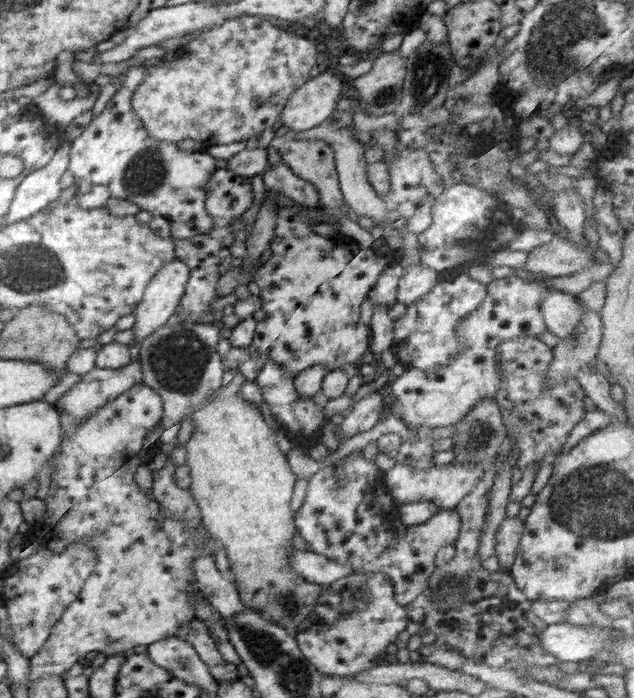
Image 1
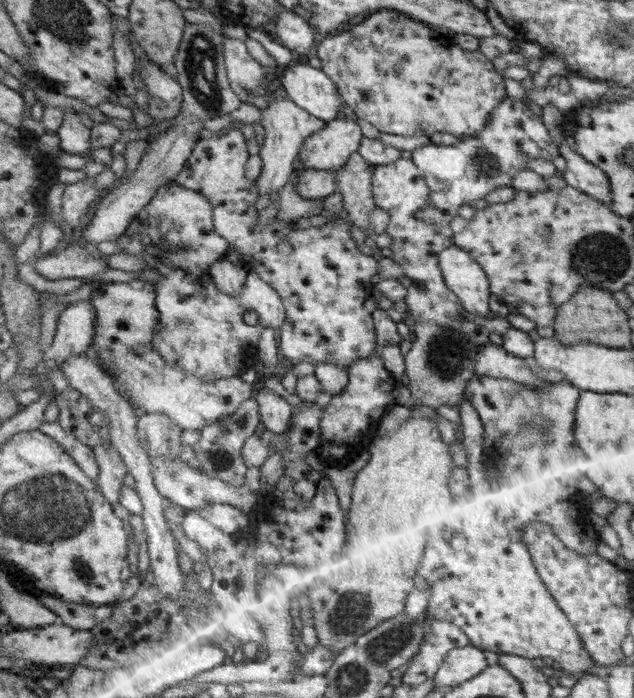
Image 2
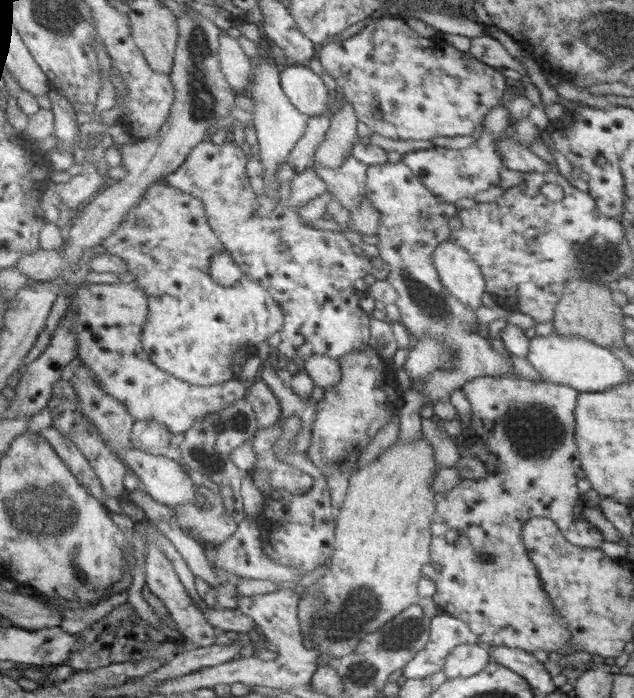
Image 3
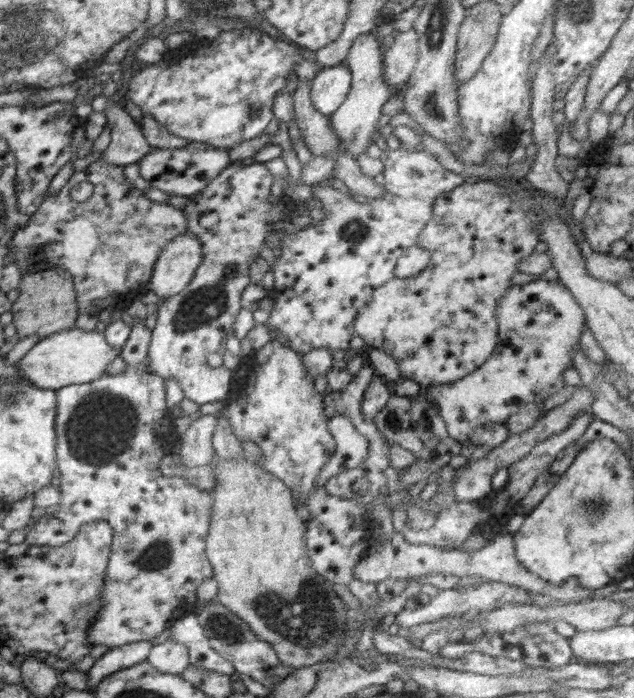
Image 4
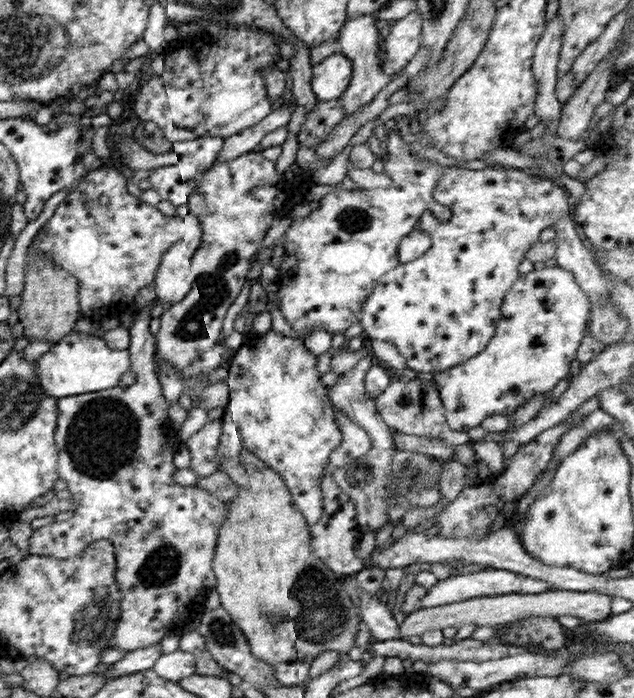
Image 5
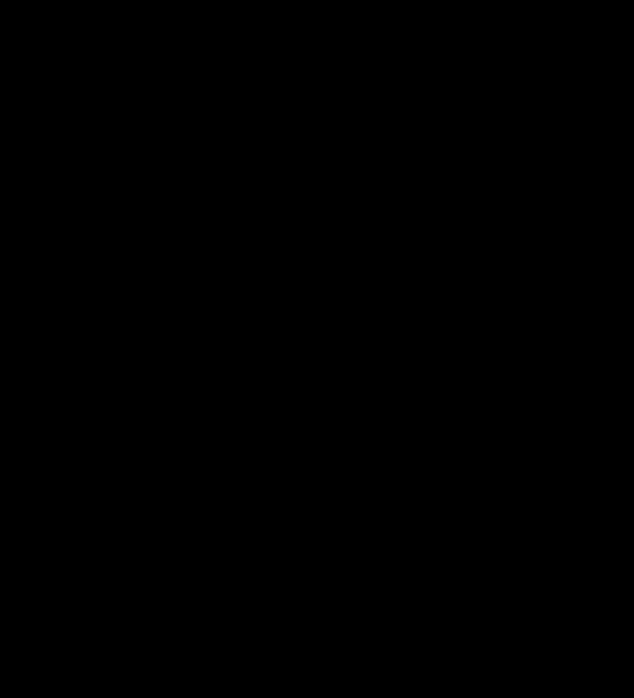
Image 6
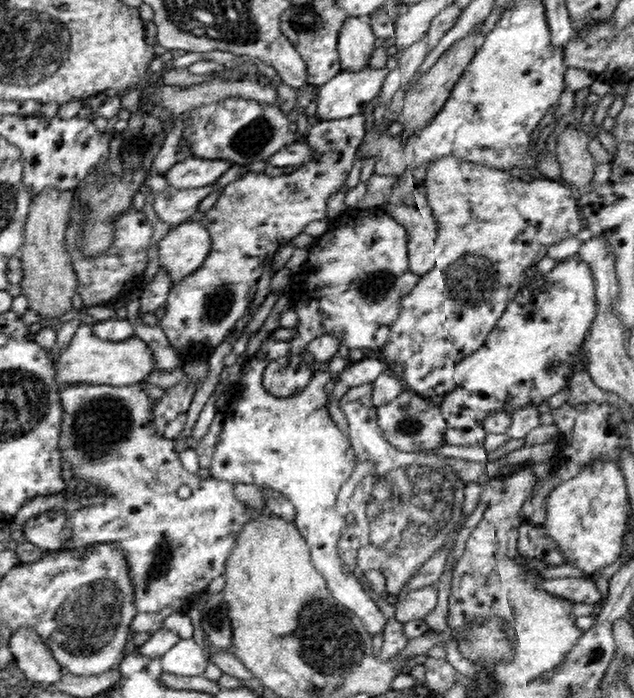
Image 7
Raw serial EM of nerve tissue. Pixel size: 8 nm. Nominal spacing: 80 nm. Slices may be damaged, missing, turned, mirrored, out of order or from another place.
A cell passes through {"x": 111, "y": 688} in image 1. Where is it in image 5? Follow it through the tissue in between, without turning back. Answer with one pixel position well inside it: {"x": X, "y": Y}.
{"x": 143, "y": 659}

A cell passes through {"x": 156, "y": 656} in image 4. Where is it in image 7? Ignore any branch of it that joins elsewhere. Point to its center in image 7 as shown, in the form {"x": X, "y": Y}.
{"x": 187, "y": 657}

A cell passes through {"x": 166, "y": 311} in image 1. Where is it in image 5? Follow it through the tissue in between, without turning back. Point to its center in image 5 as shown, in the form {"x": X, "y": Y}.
{"x": 179, "y": 267}

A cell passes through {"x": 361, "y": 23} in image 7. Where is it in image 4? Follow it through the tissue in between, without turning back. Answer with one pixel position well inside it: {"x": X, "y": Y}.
{"x": 355, "y": 120}

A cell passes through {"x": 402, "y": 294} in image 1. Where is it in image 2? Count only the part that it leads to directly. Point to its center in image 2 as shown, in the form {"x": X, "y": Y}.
{"x": 229, "y": 278}

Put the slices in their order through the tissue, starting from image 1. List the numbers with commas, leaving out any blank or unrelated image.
1, 2, 3, 4, 5, 7

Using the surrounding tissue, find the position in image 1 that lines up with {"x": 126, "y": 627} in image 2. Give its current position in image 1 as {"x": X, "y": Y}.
{"x": 520, "y": 622}

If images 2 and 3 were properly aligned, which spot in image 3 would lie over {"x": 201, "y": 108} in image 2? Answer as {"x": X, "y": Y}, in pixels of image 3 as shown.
{"x": 197, "y": 110}

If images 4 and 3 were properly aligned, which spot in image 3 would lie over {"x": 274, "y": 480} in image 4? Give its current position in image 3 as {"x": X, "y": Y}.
{"x": 359, "y": 480}

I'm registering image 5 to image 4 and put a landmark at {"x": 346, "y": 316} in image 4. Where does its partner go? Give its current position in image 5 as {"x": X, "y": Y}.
{"x": 344, "y": 305}

